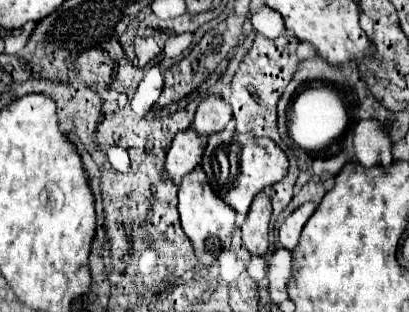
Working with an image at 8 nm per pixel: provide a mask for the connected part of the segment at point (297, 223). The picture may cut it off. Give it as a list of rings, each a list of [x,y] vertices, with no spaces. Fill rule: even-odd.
[[[307,202],[303,206],[299,206],[279,228],[279,242],[285,250],[293,250],[299,242],[299,236],[301,236],[301,230],[305,226],[305,222],[311,218],[311,214],[315,212],[315,204]]]

